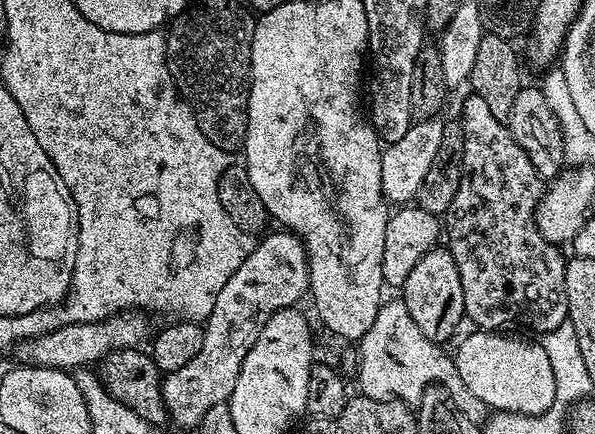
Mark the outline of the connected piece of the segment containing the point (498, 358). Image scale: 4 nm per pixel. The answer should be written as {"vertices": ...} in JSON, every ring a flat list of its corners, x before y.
{"vertices":[[472,331,454,352,461,380,494,411,542,415,555,401,556,383,548,355,539,340,506,335,504,331]]}

